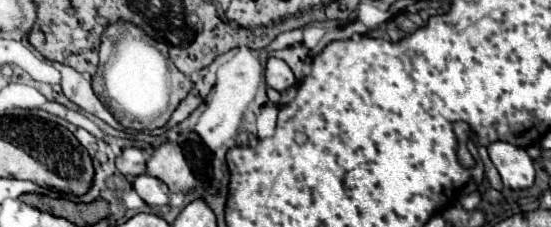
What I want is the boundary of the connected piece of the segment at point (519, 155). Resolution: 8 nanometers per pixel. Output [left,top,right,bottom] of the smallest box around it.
[489,142,535,190]

